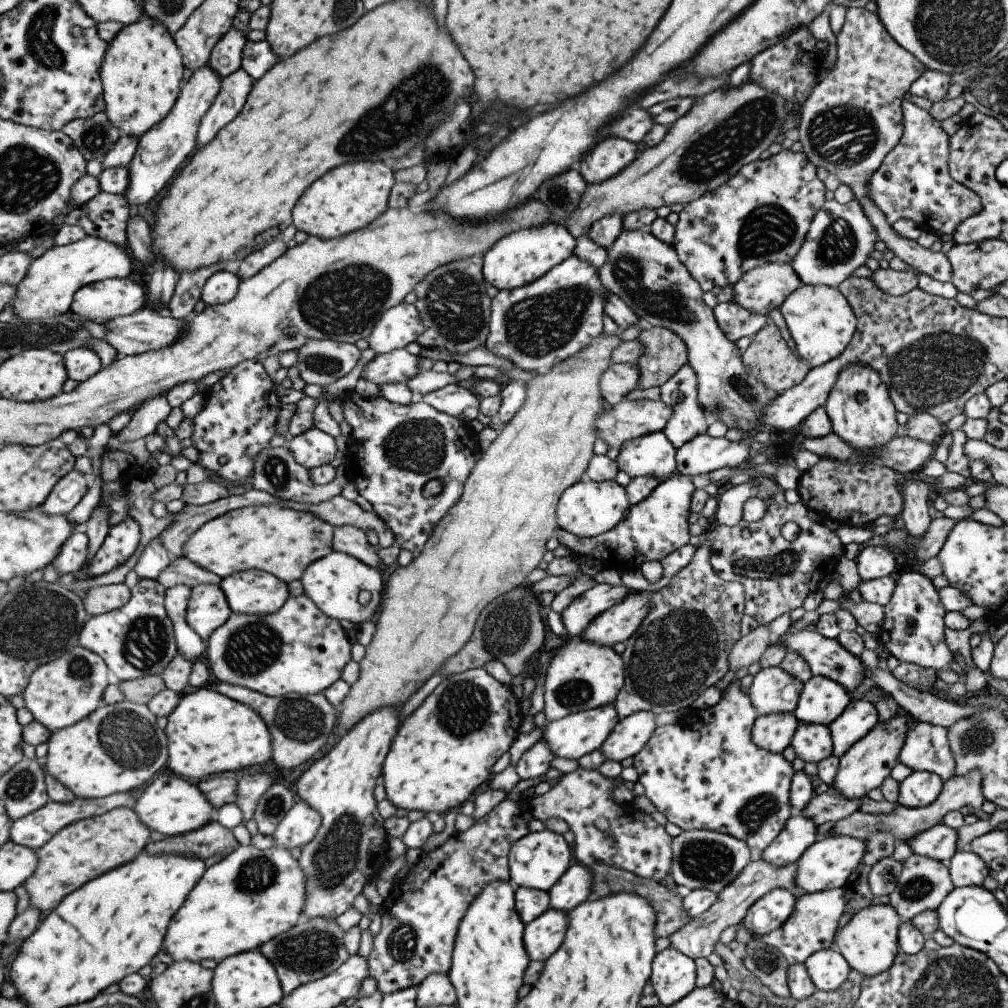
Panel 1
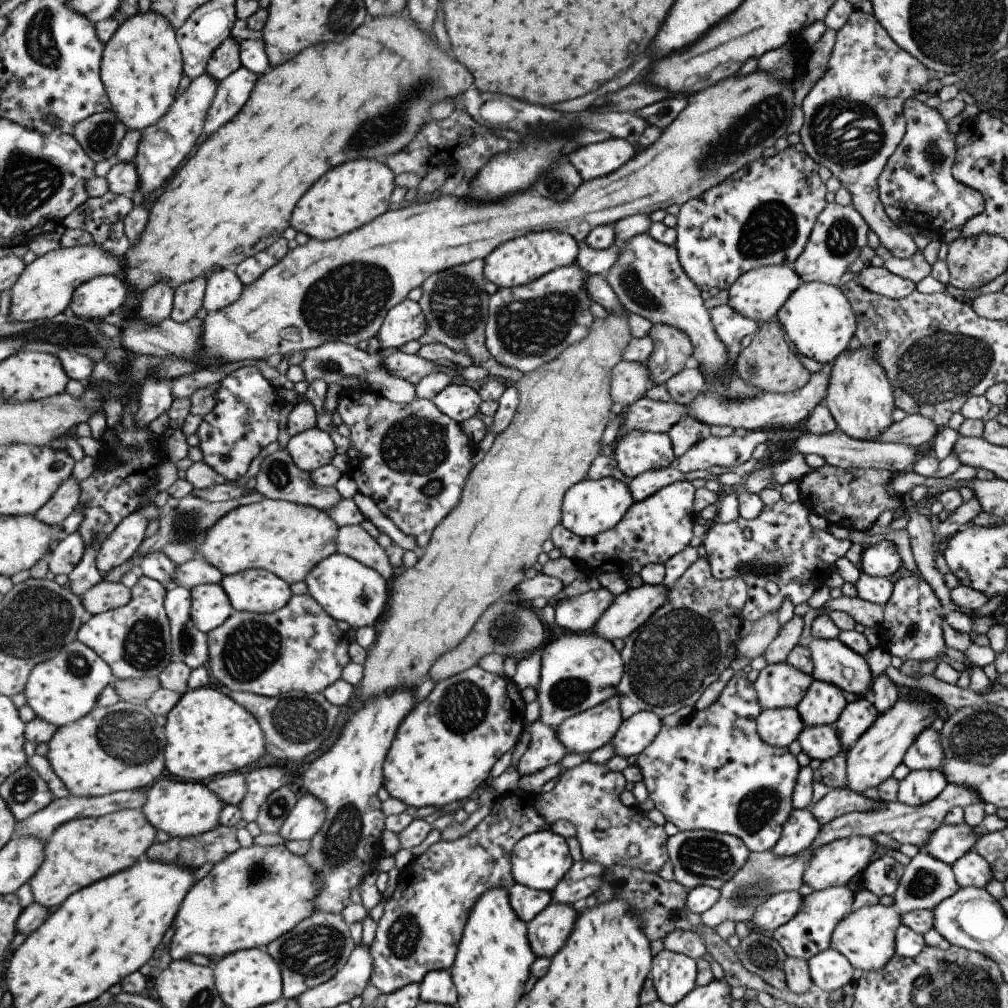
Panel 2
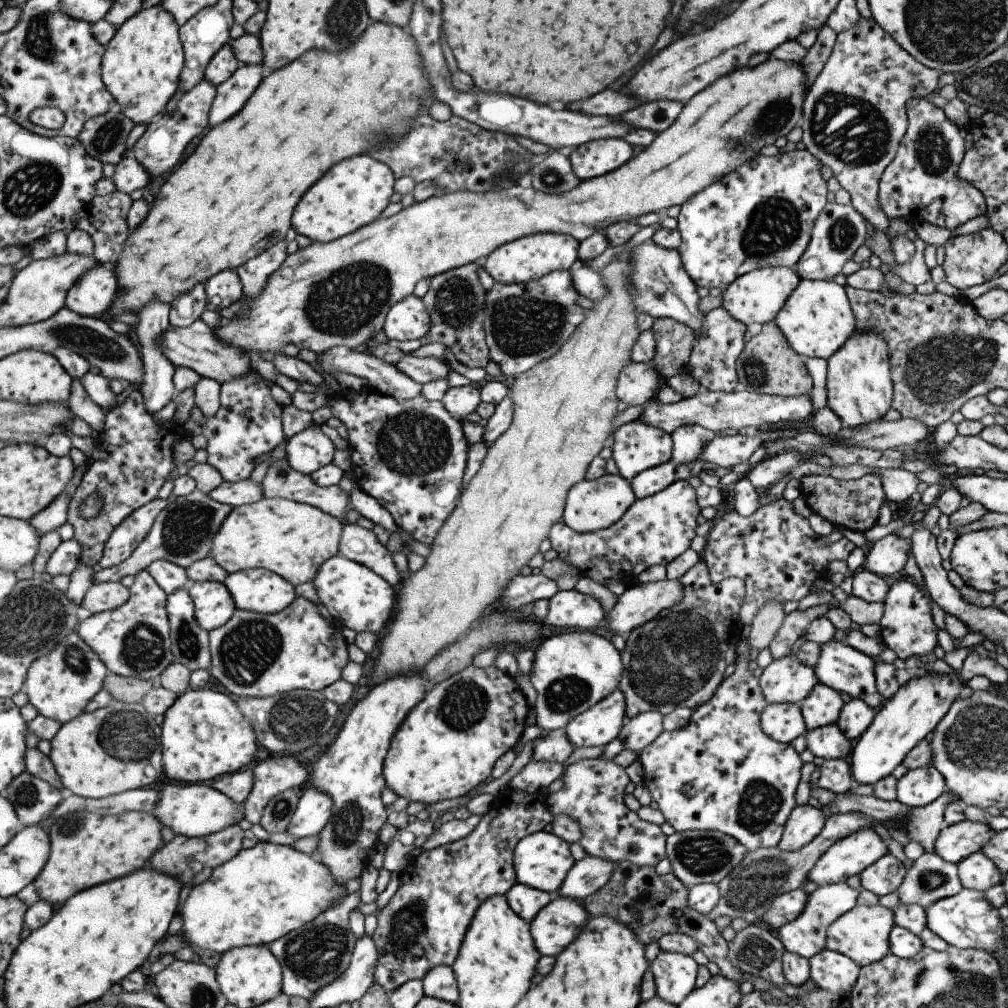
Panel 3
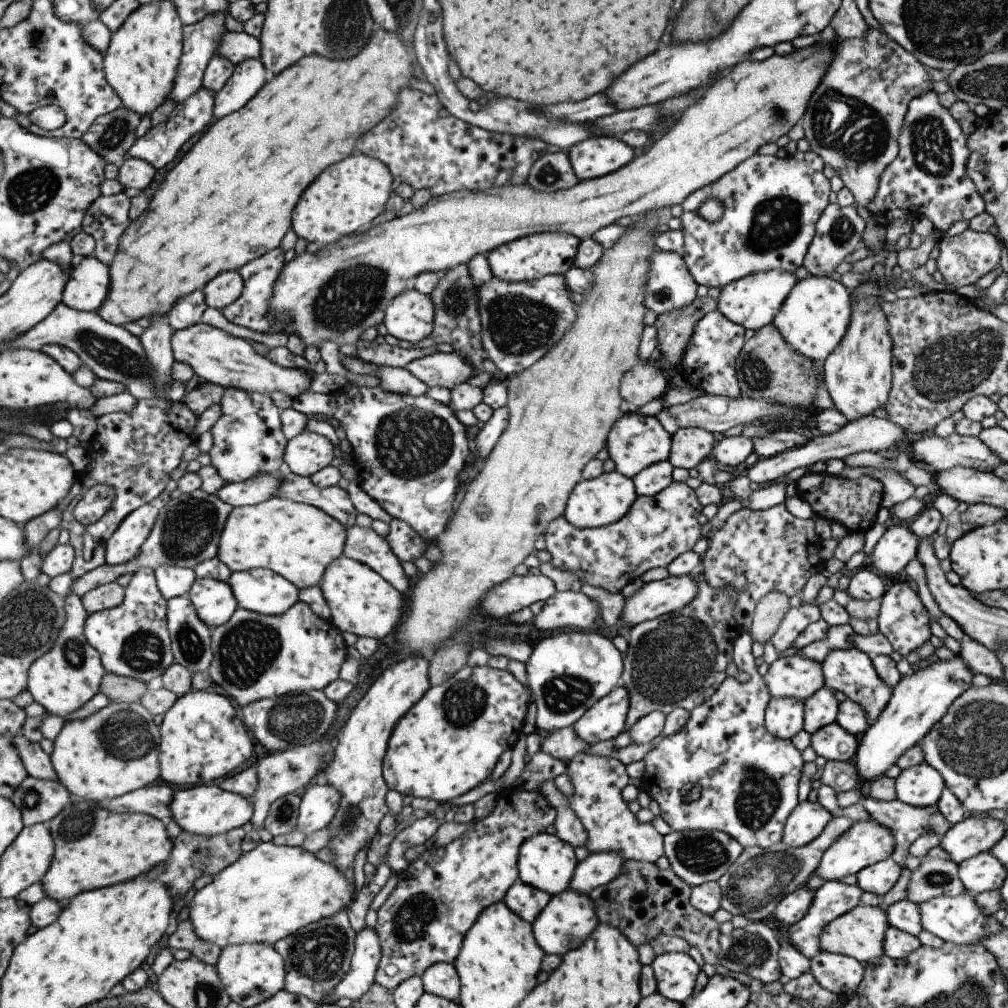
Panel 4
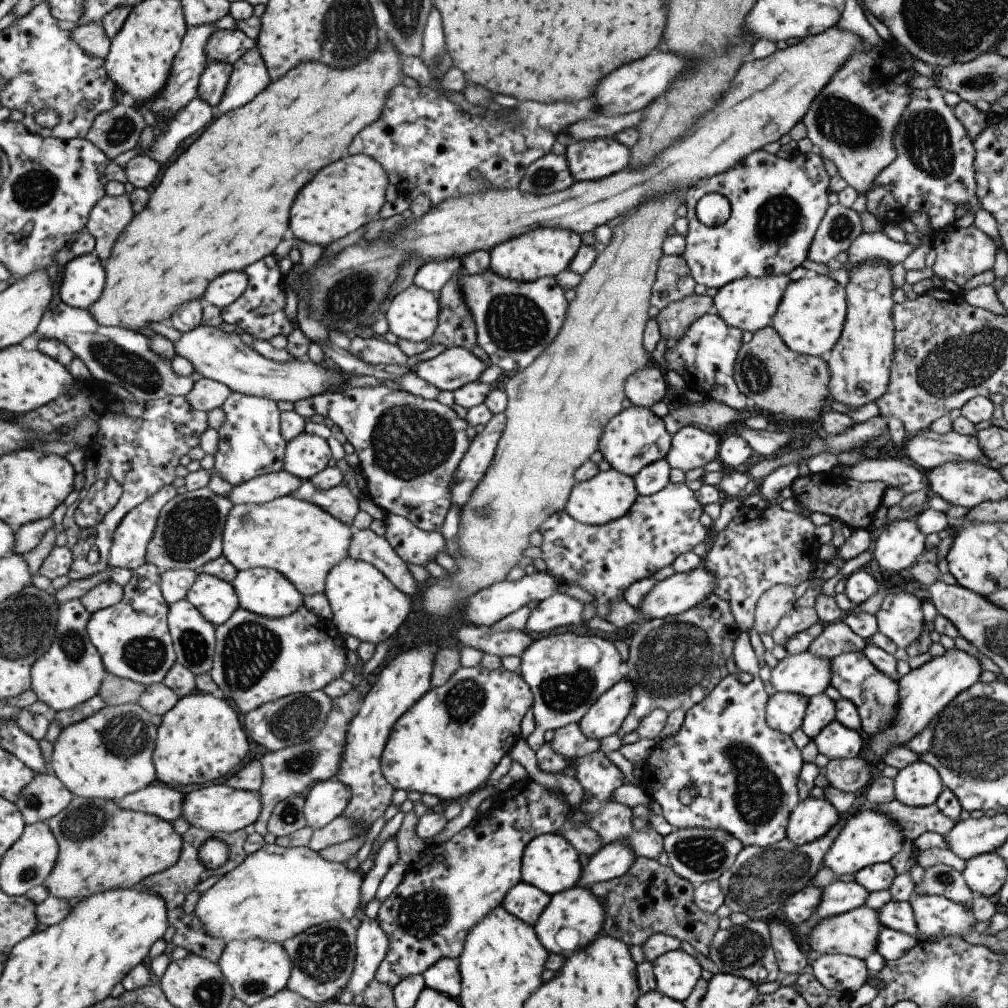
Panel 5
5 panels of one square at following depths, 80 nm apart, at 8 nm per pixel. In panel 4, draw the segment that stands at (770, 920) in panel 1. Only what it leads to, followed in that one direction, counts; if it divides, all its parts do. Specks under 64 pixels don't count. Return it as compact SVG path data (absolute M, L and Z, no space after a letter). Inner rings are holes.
M805 886L783 895L773 906L772 917L783 924L787 924L787 926L799 922L805 916L813 895L814 891Z

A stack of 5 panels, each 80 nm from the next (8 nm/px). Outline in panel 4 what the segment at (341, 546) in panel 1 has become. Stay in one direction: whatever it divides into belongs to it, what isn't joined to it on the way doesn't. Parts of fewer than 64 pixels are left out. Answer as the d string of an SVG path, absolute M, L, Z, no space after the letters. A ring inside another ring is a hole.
M353 525L348 528L344 555L368 564L406 596L413 588L388 539L375 532L372 526L365 528Z

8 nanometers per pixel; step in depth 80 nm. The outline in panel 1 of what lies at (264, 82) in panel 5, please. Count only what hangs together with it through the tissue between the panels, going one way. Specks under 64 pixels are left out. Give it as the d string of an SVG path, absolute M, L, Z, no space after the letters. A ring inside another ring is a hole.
M243 67L222 79L220 93L200 124L199 148L209 144L221 128L241 114L255 83L256 80Z

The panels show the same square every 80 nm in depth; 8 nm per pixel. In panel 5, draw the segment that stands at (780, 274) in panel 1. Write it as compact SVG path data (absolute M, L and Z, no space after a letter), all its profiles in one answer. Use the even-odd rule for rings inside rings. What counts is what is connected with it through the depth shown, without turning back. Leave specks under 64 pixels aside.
M767 275L761 278L743 277L724 284L712 297L712 311L730 327L748 330L751 333L770 324L775 314L780 296L787 286L787 275Z

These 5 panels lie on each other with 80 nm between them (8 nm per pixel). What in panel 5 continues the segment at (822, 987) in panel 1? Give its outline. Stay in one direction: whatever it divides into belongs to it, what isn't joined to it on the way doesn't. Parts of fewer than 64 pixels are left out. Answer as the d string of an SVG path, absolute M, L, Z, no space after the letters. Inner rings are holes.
M844 954L811 956L812 974L826 989L852 994L870 980L870 972L860 958Z

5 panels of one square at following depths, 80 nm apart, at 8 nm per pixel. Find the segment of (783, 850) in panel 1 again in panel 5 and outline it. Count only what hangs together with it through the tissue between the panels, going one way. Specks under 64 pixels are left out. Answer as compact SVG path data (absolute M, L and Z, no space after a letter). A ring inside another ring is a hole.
M807 797L790 812L785 838L801 846L826 835L839 820L840 814L827 799Z

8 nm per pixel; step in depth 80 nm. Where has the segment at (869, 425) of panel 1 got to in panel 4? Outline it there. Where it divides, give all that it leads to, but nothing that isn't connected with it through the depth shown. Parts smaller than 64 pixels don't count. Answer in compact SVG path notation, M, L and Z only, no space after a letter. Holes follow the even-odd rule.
M863 281L850 291L850 319L840 343L822 361L822 381L833 406L849 421L881 408L890 389L892 340L881 310L878 281Z

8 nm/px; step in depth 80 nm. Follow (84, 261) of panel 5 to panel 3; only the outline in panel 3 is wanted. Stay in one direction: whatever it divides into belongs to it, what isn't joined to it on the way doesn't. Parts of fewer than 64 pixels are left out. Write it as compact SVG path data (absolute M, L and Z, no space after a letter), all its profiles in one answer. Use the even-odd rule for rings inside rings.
M99 263L70 288L66 306L85 316L106 317L118 299L118 278L113 267Z

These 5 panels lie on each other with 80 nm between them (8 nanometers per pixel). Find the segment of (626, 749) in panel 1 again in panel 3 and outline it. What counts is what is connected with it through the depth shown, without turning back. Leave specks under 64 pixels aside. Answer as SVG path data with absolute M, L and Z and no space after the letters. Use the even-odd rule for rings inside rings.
M659 711L639 713L623 722L617 737L621 739L625 749L639 754L661 734L661 718Z

